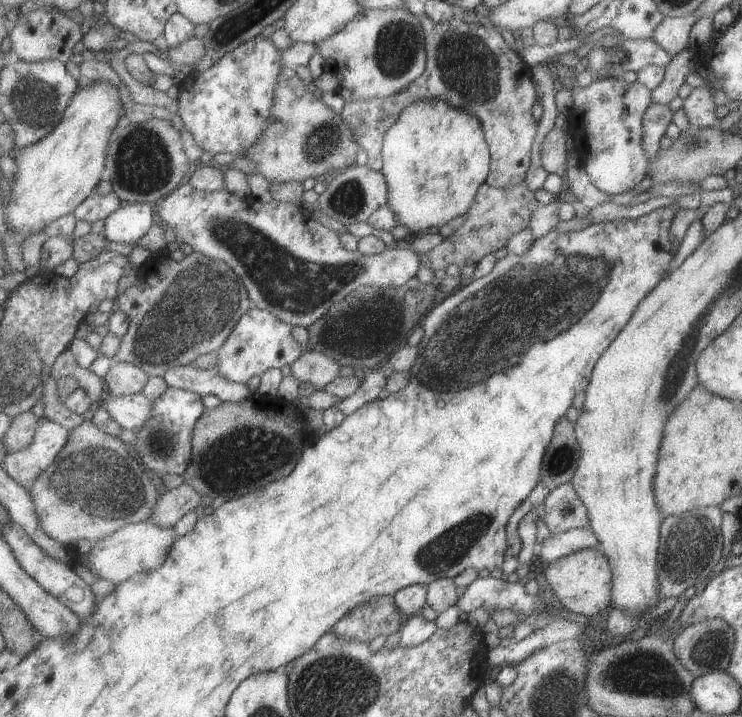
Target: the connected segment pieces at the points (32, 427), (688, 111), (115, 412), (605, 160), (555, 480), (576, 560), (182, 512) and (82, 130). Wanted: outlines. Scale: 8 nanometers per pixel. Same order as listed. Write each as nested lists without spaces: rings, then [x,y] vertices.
[[[27,412],[12,418],[10,430],[1,438],[5,449],[9,453],[27,449],[34,442],[35,434],[38,433],[38,423],[33,412]]]
[[[704,87],[692,88],[682,106],[688,123],[698,128],[719,127],[719,119],[715,117],[716,108],[710,89]]]
[[[108,392],[103,396],[106,410],[110,412],[114,420],[123,428],[136,431],[143,426],[151,413],[153,400],[149,400],[145,394],[134,396],[114,396]]]
[[[594,77],[589,86],[580,88],[574,84],[571,91],[573,105],[566,114],[569,125],[568,131],[577,146],[580,161],[584,165],[585,173],[591,184],[607,195],[631,191],[644,178],[646,165],[648,164],[646,153],[642,146],[641,122],[643,112],[652,103],[650,90],[638,81],[625,82],[620,77],[606,79]]]
[[[559,418],[555,424],[555,437],[543,460],[541,484],[550,491],[573,480],[580,456],[577,444],[573,424],[567,418]]]
[[[597,548],[579,550],[549,563],[546,579],[563,607],[580,619],[591,617],[612,602],[613,596],[609,594],[609,590],[613,586],[613,576],[609,574],[609,566],[606,556],[597,552]]]
[[[183,484],[160,496],[151,520],[159,527],[174,528],[189,512],[201,506],[201,500],[201,494],[193,486]]]
[[[93,80],[93,84],[81,86],[75,94],[72,104],[64,115],[64,121],[58,125],[42,141],[35,142],[27,148],[17,149],[14,160],[18,165],[18,174],[11,185],[11,195],[6,206],[6,224],[13,230],[18,242],[24,241],[32,235],[38,235],[51,222],[59,220],[61,216],[75,213],[75,210],[95,194],[99,186],[100,172],[107,166],[109,140],[112,140],[115,128],[118,128],[121,111],[126,104],[121,104],[121,96],[115,84],[107,80]]]

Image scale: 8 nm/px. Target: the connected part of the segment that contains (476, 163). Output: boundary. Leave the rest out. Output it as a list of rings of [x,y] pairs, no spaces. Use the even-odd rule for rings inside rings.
[[[435,98],[419,100],[403,110],[383,141],[383,159],[383,172],[390,184],[389,206],[401,225],[420,235],[429,228],[449,226],[449,222],[470,212],[479,190],[490,177],[492,153],[481,119],[465,116],[461,110]]]

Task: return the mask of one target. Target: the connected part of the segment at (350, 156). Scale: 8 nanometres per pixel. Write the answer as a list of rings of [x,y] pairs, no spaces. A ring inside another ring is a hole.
[[[284,67],[279,74],[279,85],[275,90],[275,105],[272,110],[270,128],[261,143],[253,146],[242,154],[249,161],[256,164],[259,174],[268,180],[277,183],[301,182],[308,178],[316,179],[329,170],[345,171],[347,168],[357,165],[357,154],[363,150],[361,142],[357,140],[352,127],[346,124],[341,114],[337,115],[319,96],[314,86],[309,86],[293,67]]]

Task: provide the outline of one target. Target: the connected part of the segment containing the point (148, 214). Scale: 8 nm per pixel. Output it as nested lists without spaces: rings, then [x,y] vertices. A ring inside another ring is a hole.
[[[144,203],[124,204],[106,219],[105,238],[115,243],[138,243],[157,224],[156,208]]]

